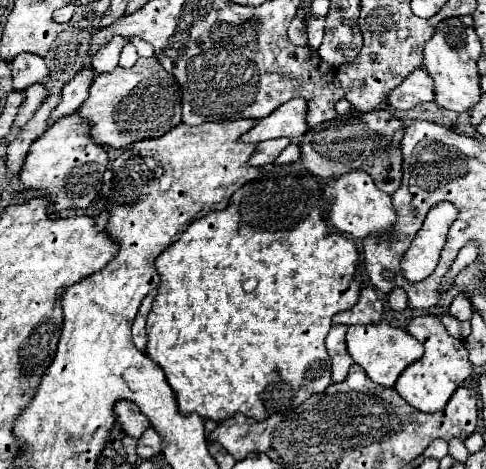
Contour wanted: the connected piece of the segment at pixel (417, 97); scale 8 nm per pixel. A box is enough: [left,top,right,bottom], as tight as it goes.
[388,69,434,109]

